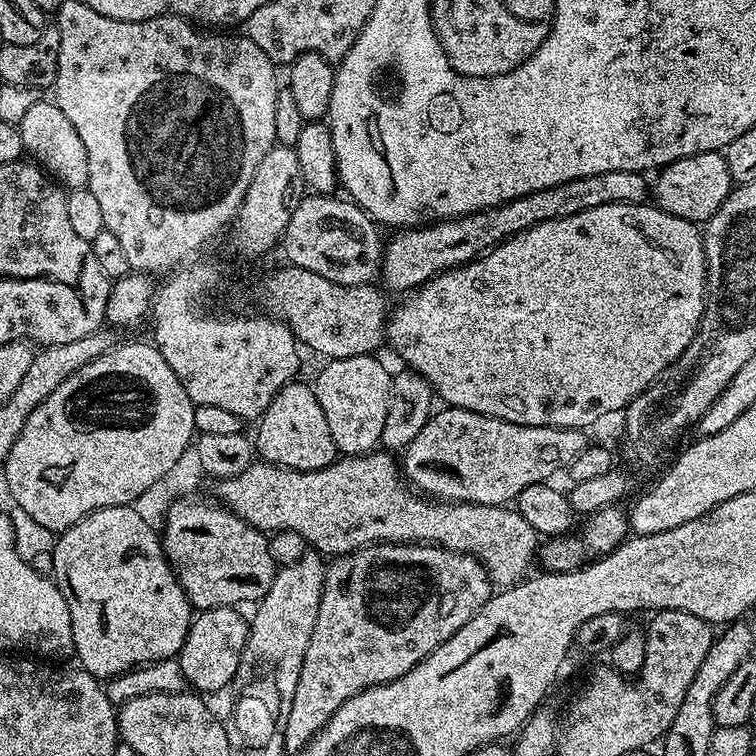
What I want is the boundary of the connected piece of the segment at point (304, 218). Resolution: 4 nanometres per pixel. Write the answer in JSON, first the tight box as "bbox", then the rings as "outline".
{"bbox":[282,194,382,286],"outline":[[[308,194],[298,202],[294,214],[290,214],[290,222],[286,222],[286,230],[282,237],[282,249],[288,255],[287,263],[293,268],[314,270],[314,274],[322,274],[322,278],[330,278],[330,282],[338,282],[342,286],[358,286],[371,284],[377,279],[382,259],[381,229],[372,217],[353,204],[351,199],[339,200],[336,194]]]}

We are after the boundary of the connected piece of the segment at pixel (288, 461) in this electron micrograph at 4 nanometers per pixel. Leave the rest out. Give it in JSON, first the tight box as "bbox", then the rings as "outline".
{"bbox":[254,383,338,472],"outline":[[[311,383],[283,384],[255,425],[254,452],[263,463],[293,468],[299,472],[317,472],[338,458],[336,443],[326,426],[326,414],[318,406],[316,389]]]}

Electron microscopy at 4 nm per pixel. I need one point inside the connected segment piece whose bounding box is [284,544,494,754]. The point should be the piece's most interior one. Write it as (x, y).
(384, 608)

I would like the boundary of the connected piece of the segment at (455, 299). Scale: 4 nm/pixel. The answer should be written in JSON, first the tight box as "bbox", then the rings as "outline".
{"bbox":[386,203,706,429],"outline":[[[651,203],[642,204],[607,204],[606,206],[594,206],[594,210],[582,210],[578,214],[570,214],[566,218],[558,218],[550,222],[542,222],[538,226],[530,226],[526,230],[522,230],[518,234],[514,234],[509,240],[504,240],[497,248],[489,248],[479,258],[470,261],[468,264],[462,265],[460,268],[451,268],[448,272],[439,272],[432,280],[421,284],[407,297],[409,298],[405,304],[400,304],[391,309],[388,323],[386,325],[386,340],[392,348],[405,360],[407,367],[411,371],[417,372],[419,376],[427,380],[433,393],[437,397],[444,399],[443,403],[449,408],[461,408],[462,410],[470,410],[478,414],[486,414],[490,418],[498,418],[506,422],[514,422],[522,426],[550,426],[551,428],[582,428],[591,429],[591,424],[599,422],[603,416],[608,416],[611,412],[616,414],[623,413],[628,403],[634,398],[638,398],[638,394],[642,394],[642,390],[646,390],[652,385],[658,377],[666,371],[673,362],[682,354],[682,350],[686,350],[686,346],[690,346],[690,342],[694,338],[694,334],[700,325],[700,319],[704,313],[704,291],[706,290],[706,258],[704,257],[704,238],[701,229],[697,227],[693,221],[683,220],[674,214],[664,212],[660,208],[653,206]]]}

